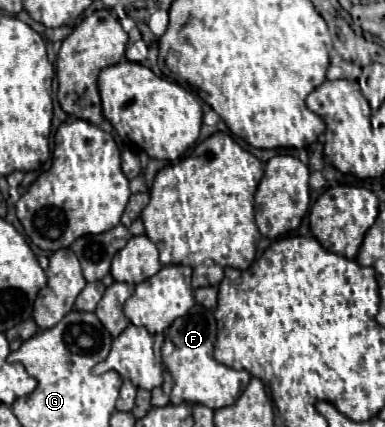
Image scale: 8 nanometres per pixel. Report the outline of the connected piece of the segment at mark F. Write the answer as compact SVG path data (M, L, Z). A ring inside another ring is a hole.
M194 305L184 317L178 317L166 331L162 345L162 361L174 379L174 389L170 393L170 403L200 403L210 409L220 409L232 405L246 389L252 375L248 371L230 369L214 359L216 343L216 319L214 313L202 305Z

